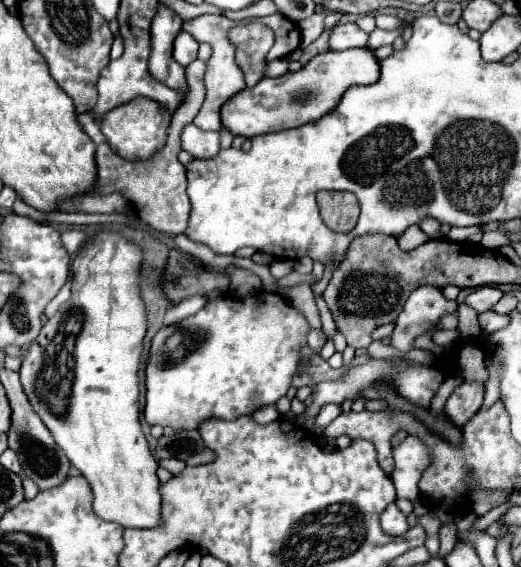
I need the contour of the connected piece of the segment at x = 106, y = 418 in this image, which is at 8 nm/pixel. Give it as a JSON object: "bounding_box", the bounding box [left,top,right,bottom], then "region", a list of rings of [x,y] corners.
{"bounding_box":[18,230,162,528],"region":[[[102,230],[98,232],[94,238],[90,238],[82,248],[80,252],[76,254],[74,262],[72,262],[72,272],[74,272],[74,280],[72,280],[72,296],[70,300],[66,300],[64,304],[60,304],[58,312],[46,320],[46,324],[42,326],[38,338],[28,346],[28,352],[22,360],[22,366],[18,370],[20,374],[20,382],[24,386],[24,392],[30,400],[30,404],[34,406],[34,410],[40,414],[42,422],[46,424],[46,428],[52,432],[56,444],[64,450],[64,454],[68,456],[68,460],[86,476],[86,480],[90,482],[92,486],[92,492],[94,492],[94,512],[104,518],[104,520],[112,520],[112,522],[118,522],[122,524],[124,528],[152,528],[152,526],[158,526],[160,522],[160,504],[162,504],[162,498],[160,498],[160,492],[158,492],[158,476],[156,476],[156,470],[158,470],[158,462],[154,460],[154,456],[150,454],[150,448],[148,448],[148,442],[144,438],[144,432],[140,428],[140,402],[138,402],[138,396],[140,396],[140,388],[138,388],[138,368],[140,368],[140,358],[142,358],[142,340],[146,336],[146,328],[148,328],[148,322],[146,322],[146,306],[144,306],[144,300],[140,296],[140,270],[142,270],[142,248],[136,246],[134,242],[126,240],[122,234],[114,232],[114,230]]]}

